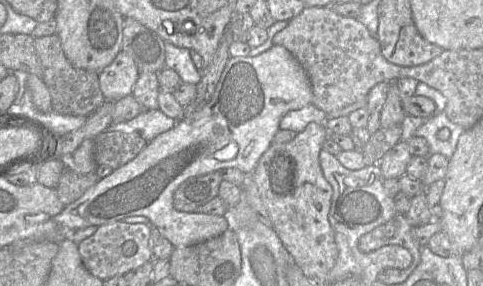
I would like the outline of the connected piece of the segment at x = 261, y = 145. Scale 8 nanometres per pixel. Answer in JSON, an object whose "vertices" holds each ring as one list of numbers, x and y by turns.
{"vertices":[[273,44,256,56,228,59,209,101,197,112,178,120,171,129,147,142,139,154,125,165,100,179,76,201,66,205,55,216,54,231,24,241,60,243,74,232,89,226,102,226,129,216,144,216,173,247,192,246,221,235,229,229,229,217,196,212,181,212,173,207,174,192,188,178,202,176,225,168,237,168,250,175,261,155,272,144,281,118,289,111,311,104,312,89,307,73,283,46]]}

